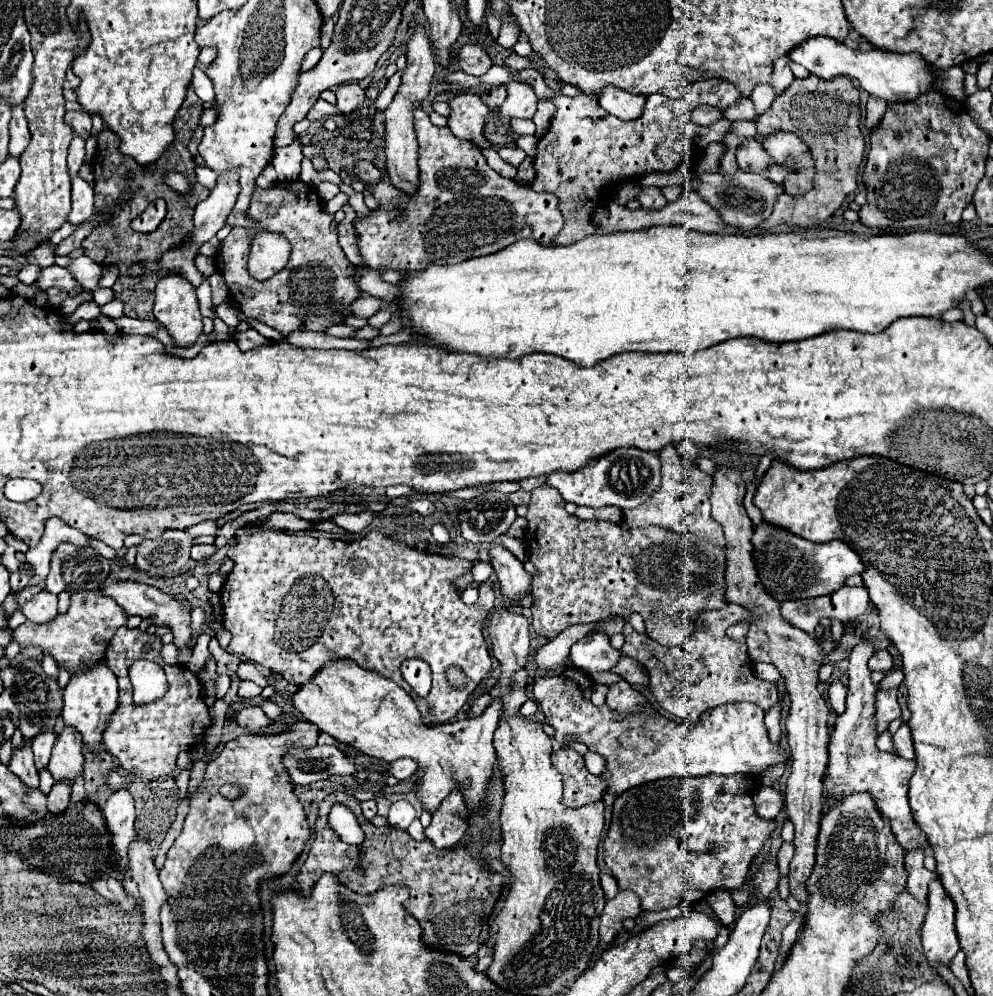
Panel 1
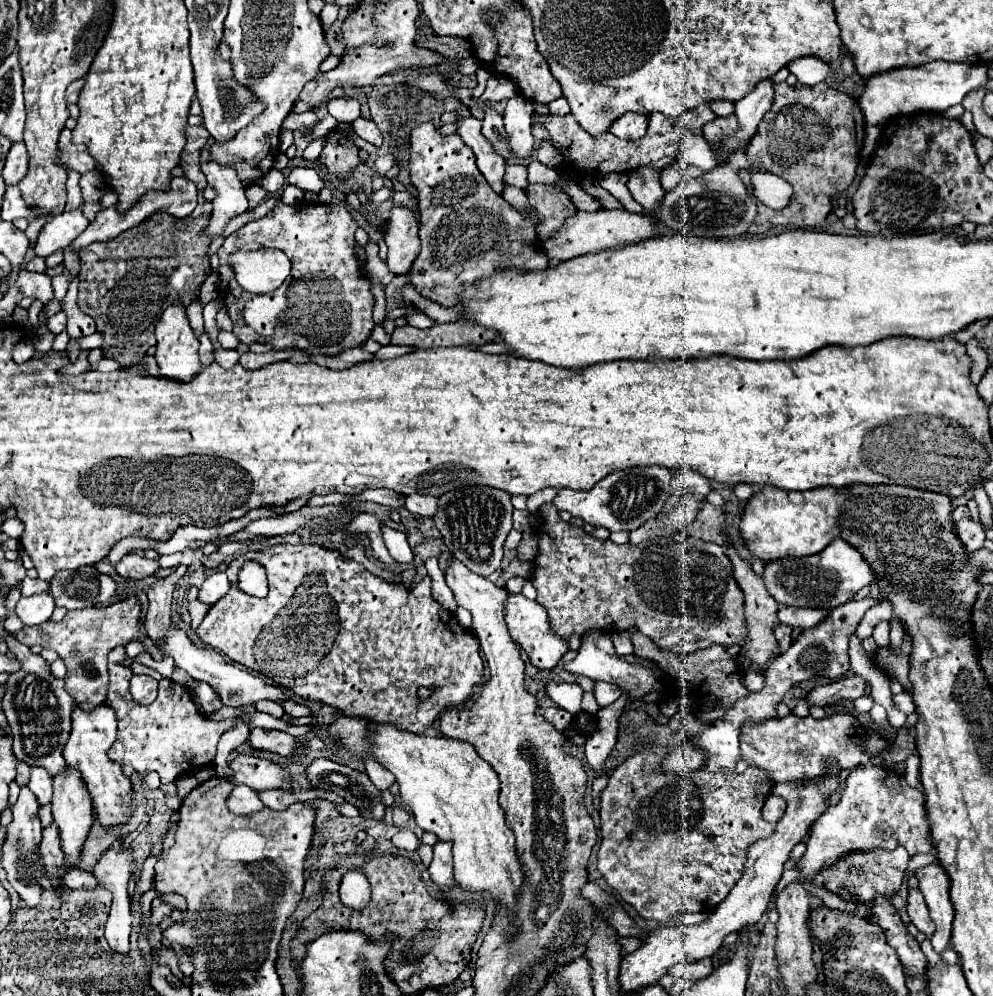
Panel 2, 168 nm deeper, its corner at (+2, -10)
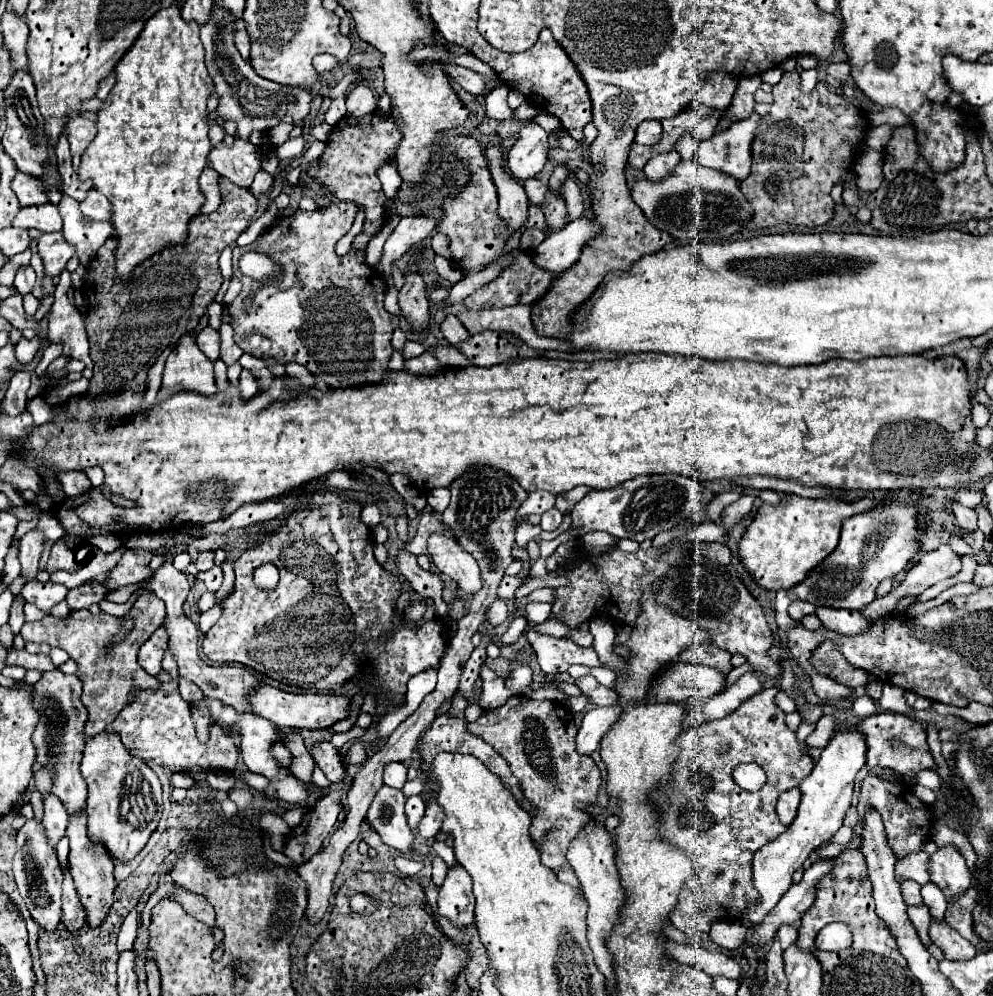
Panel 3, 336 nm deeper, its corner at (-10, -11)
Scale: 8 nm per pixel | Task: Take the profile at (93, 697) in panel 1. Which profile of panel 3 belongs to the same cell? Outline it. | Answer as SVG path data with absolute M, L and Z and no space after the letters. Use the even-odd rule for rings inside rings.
M95 735L87 741L81 761L81 775L87 781L89 799L87 799L87 835L95 845L103 845L105 851L117 861L129 861L147 845L151 833L155 831L163 801L161 801L161 783L157 773L147 767L145 761L133 759L125 749L121 739L115 735ZM131 775L131 781L125 777Z

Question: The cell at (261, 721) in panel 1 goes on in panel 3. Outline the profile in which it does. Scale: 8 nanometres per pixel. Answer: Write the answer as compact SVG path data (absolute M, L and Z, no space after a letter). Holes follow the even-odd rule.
M317 743L313 749L311 749L311 755L317 763L317 767L333 781L343 781L343 777L347 775L345 771L345 763L341 759L341 753L337 747L333 747L331 743Z

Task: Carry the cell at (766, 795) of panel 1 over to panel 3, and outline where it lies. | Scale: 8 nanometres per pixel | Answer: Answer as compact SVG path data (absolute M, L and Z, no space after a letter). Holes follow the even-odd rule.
M793 787L785 793L779 795L779 801L777 801L777 815L781 819L781 823L785 825L791 825L795 815L797 815L797 807L799 807L799 799L801 799L801 791L799 787Z

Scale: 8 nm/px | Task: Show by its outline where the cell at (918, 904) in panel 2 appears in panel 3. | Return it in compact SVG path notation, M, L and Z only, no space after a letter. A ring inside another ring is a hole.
M943 921L933 923L929 929L929 935L933 943L945 953L945 959L967 961L977 955L977 949L967 939L963 939L957 931L951 931L951 927Z

